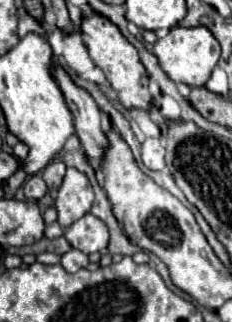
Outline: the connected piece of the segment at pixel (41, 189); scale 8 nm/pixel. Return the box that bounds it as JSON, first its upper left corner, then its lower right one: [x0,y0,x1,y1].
[23,175,47,201]

